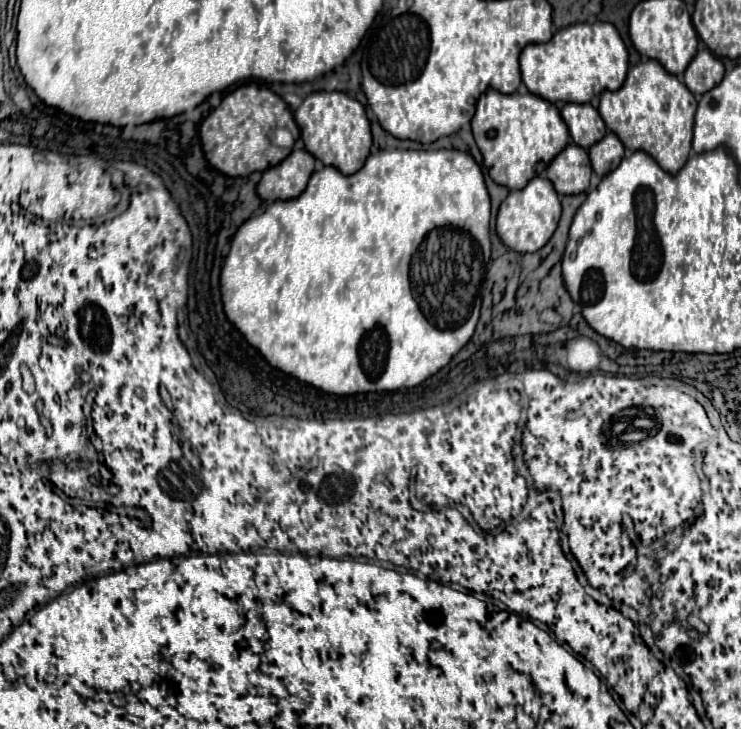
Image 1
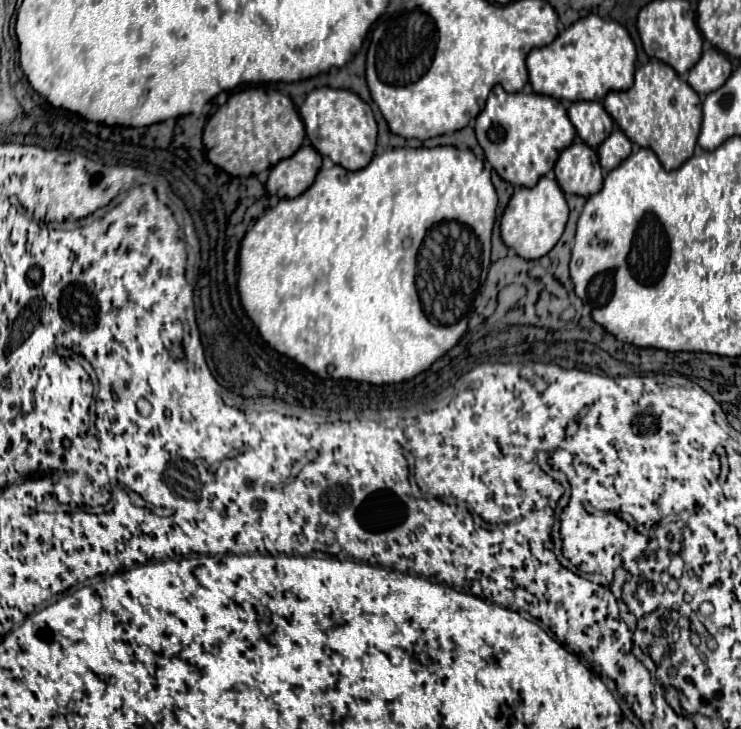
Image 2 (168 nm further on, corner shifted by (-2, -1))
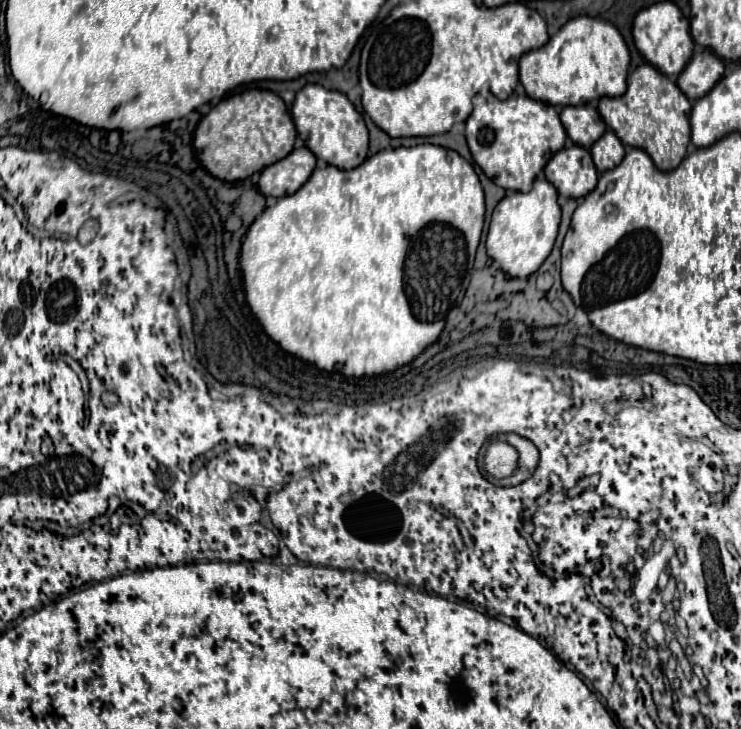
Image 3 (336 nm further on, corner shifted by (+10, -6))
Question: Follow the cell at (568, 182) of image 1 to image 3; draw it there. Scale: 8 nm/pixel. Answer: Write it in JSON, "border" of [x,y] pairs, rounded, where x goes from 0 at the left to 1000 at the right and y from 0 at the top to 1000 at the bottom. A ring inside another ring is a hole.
{"border":[[[769,199],[753,207],[740,221],[734,237],[756,267],[772,273],[791,270],[807,248],[807,235],[799,224],[796,207],[783,199]]]}

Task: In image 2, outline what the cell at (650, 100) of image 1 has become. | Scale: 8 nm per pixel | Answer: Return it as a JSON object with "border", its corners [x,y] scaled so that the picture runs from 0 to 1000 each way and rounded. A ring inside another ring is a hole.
{"border":[[[877,82],[864,91],[856,102],[856,118],[839,126],[823,126],[815,148],[848,192],[877,203],[899,233],[920,228],[937,211],[947,165],[945,132],[899,85]]]}

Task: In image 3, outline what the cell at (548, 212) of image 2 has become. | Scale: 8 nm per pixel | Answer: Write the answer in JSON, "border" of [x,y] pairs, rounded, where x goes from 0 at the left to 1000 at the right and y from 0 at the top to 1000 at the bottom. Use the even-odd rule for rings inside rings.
{"border":[[[734,243],[723,246],[718,262],[688,265],[669,281],[656,328],[659,350],[688,380],[713,380],[723,374],[748,339],[756,298],[758,289],[753,281],[750,257],[745,257],[745,251],[740,251]]]}

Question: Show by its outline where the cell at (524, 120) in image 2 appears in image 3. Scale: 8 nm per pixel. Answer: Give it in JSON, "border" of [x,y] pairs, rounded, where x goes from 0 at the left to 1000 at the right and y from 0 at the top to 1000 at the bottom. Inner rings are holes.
{"border":[[[645,128],[640,133],[640,152],[629,166],[629,191],[653,240],[680,259],[713,265],[740,218],[764,196],[764,177],[750,155],[753,145],[723,139],[710,129],[694,129],[675,139],[664,128]]]}

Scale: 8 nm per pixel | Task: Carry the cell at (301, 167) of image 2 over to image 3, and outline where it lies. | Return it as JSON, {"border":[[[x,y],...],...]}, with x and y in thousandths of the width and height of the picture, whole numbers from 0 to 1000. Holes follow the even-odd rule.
{"border":[[[416,202],[397,204],[389,215],[359,229],[351,240],[348,257],[359,270],[386,270],[399,265],[421,240],[426,215]]]}

